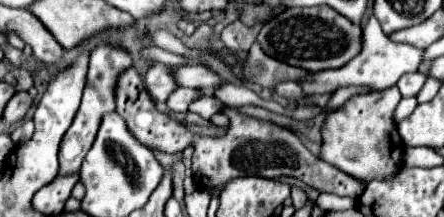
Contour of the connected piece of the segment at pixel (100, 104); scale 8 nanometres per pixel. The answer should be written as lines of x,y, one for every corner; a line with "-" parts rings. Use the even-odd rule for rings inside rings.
107,45
97,47
91,53
89,59
89,73
87,73
87,85
83,91
83,101
81,107
73,119
71,129
65,133
63,141
61,141
61,149
59,149
59,175
73,175
79,171
81,161
85,157
85,153
91,149
95,135
97,135
97,125
101,125
101,117
105,113
113,113
115,111
115,87
117,87
117,77
131,67
131,57
129,53
125,53
123,49
113,49

